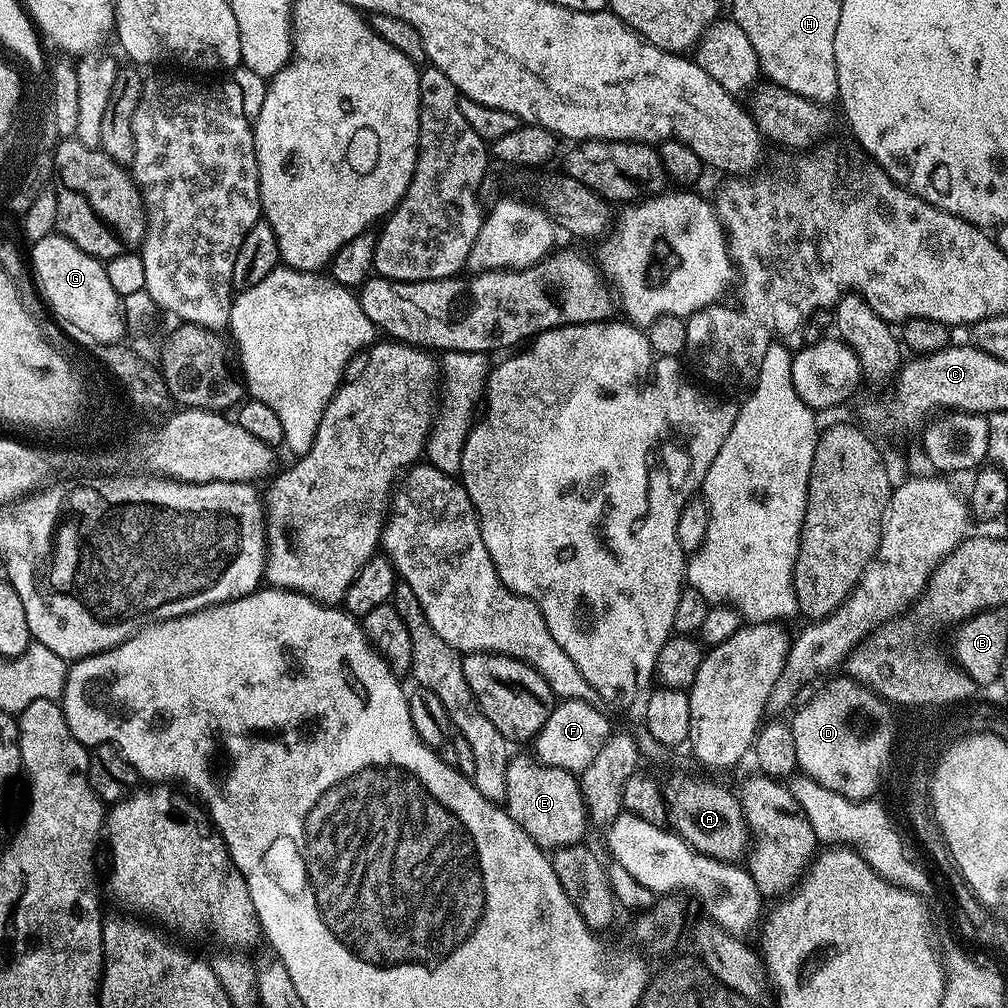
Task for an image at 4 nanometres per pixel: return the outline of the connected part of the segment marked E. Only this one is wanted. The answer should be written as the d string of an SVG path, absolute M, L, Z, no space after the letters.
M513 755L512 761L508 763L506 770L506 810L526 834L545 850L565 848L571 844L581 843L585 839L584 831L590 828L588 811L584 809L584 799L580 793L580 781L573 773L555 768L549 764L543 764L535 755L519 756Z

